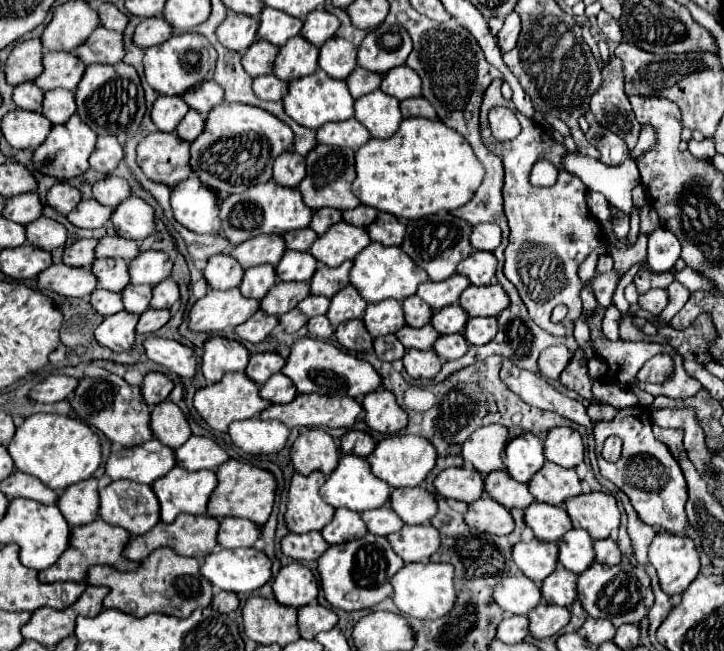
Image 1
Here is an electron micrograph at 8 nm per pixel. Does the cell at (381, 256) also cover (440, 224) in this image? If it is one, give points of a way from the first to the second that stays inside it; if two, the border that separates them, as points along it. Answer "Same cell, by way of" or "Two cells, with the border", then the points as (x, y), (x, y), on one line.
Two cells, with the border (400, 247), (418, 266), (420, 266), (420, 268), (423, 268), (428, 273), (429, 279)

